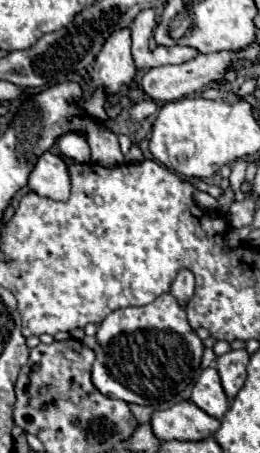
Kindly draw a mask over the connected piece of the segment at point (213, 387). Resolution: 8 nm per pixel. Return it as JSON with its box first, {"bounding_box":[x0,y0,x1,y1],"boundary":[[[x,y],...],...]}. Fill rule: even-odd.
{"bounding_box":[190,367,228,419],"boundary":[[[208,367],[202,371],[202,375],[198,377],[194,389],[192,389],[192,397],[190,397],[202,411],[206,411],[208,415],[222,419],[226,409],[228,409],[228,397],[224,395],[218,371],[214,367]]]}

